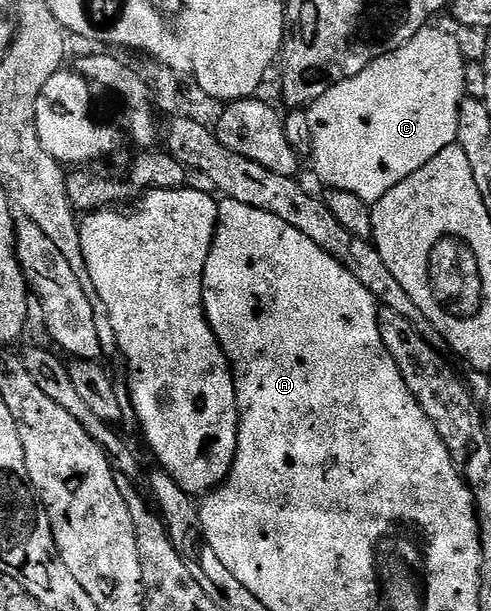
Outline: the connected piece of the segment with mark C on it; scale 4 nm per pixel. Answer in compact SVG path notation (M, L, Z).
M427 28L416 32L400 49L377 58L364 72L323 89L308 109L312 124L312 161L314 174L330 190L352 192L360 200L376 203L400 180L408 180L412 172L424 168L432 156L440 156L444 148L458 141L460 104L467 97L466 58L462 46L450 34Z

